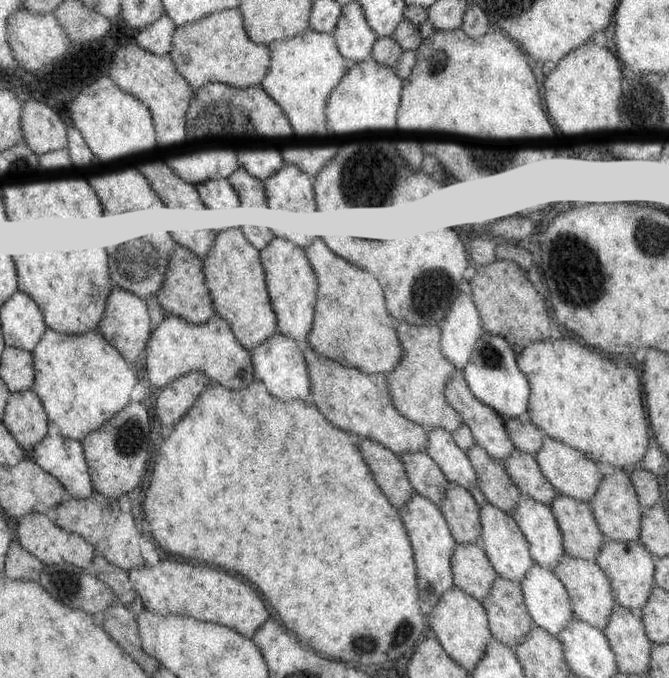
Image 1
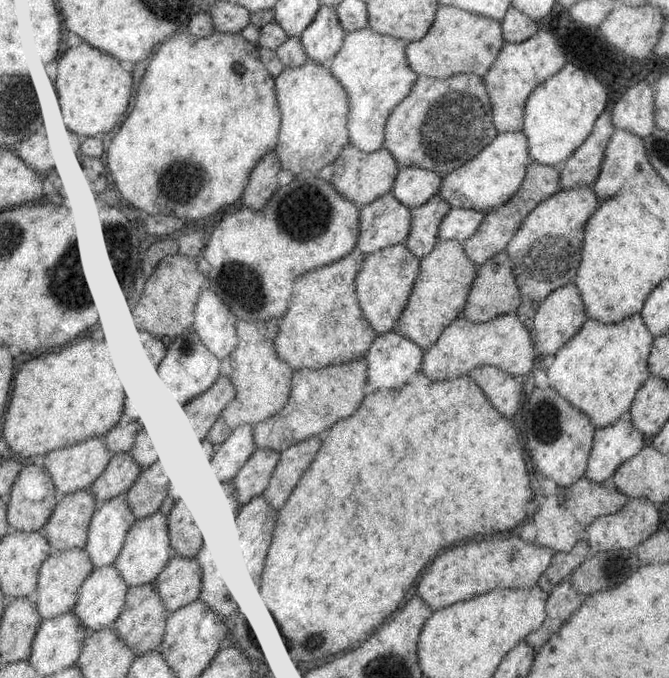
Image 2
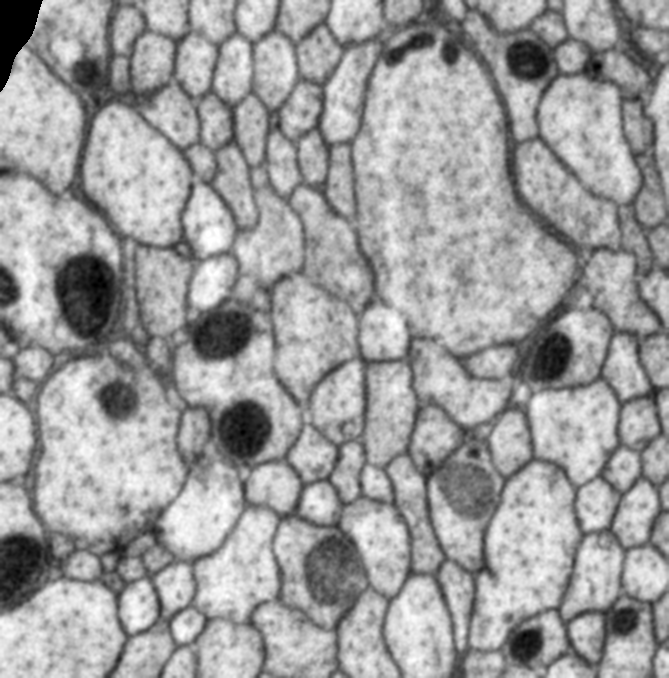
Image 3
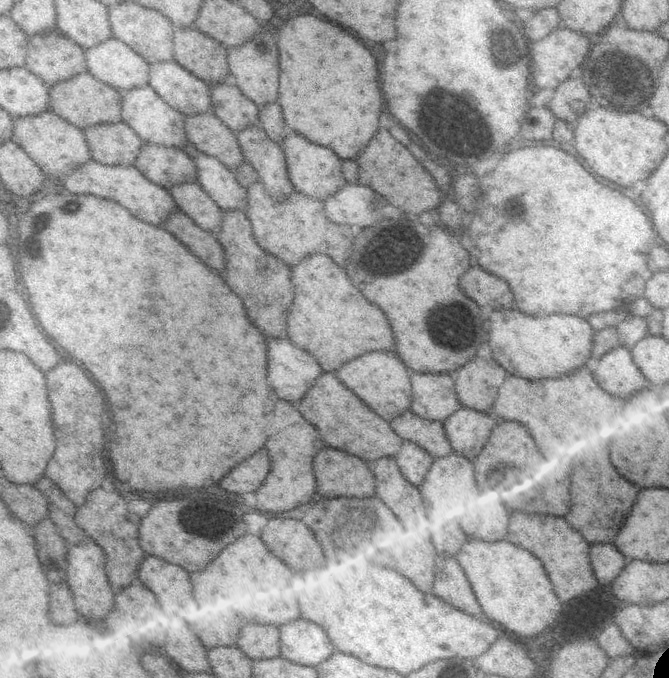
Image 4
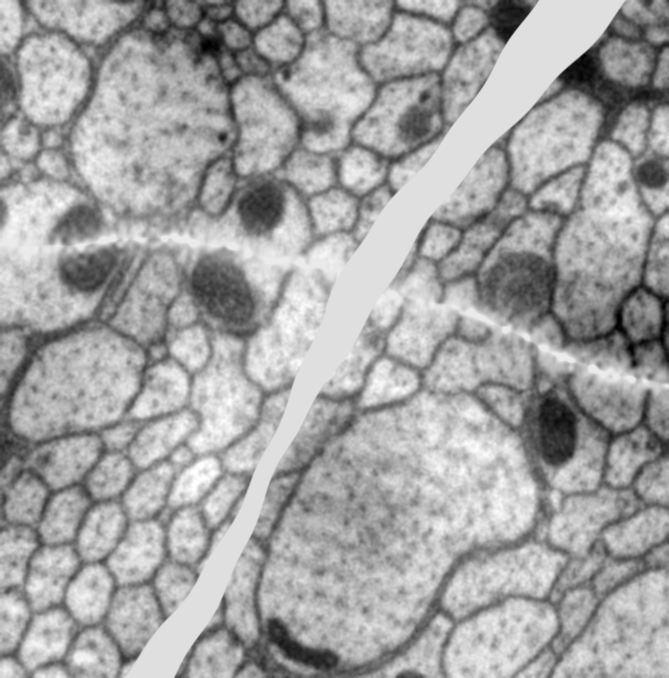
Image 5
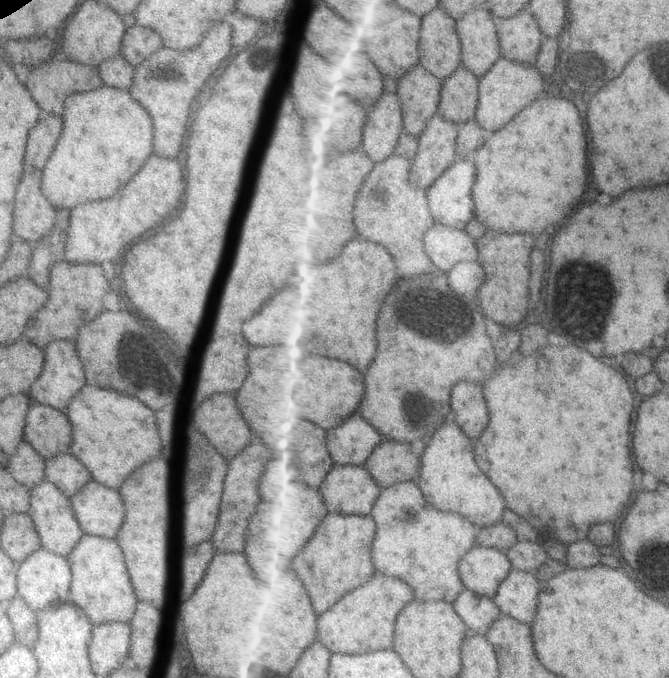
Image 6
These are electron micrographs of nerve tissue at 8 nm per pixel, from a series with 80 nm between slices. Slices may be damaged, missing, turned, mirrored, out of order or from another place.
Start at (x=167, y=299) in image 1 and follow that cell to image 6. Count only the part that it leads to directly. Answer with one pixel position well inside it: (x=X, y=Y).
(x=219, y=419)

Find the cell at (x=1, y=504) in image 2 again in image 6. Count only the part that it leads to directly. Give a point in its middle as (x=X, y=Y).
(x=547, y=8)

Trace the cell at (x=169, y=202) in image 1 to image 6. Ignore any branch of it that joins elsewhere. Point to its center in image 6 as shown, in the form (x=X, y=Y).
(x=240, y=495)

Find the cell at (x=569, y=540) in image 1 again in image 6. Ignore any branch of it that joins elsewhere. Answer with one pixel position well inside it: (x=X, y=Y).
(x=477, y=50)

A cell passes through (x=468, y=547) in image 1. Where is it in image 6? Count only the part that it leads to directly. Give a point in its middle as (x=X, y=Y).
(x=333, y=40)

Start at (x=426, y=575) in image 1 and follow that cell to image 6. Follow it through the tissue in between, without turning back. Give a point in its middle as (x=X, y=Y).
(x=304, y=72)

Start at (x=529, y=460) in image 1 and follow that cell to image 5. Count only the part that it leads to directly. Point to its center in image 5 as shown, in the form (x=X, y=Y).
(x=108, y=482)

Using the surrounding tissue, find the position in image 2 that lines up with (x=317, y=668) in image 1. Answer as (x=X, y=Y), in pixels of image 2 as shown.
(x=363, y=656)

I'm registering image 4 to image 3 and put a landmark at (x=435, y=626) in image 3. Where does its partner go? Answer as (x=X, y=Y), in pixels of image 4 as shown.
(x=498, y=597)

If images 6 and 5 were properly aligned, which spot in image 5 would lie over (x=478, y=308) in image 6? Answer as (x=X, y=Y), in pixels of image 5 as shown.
(x=180, y=282)

